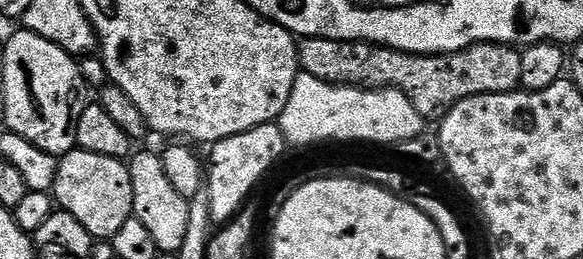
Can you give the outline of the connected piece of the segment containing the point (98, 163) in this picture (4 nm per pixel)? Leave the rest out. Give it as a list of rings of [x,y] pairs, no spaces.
[[[78,147],[58,160],[52,194],[56,204],[71,213],[98,240],[112,239],[133,212],[134,187],[128,166],[122,160]]]

